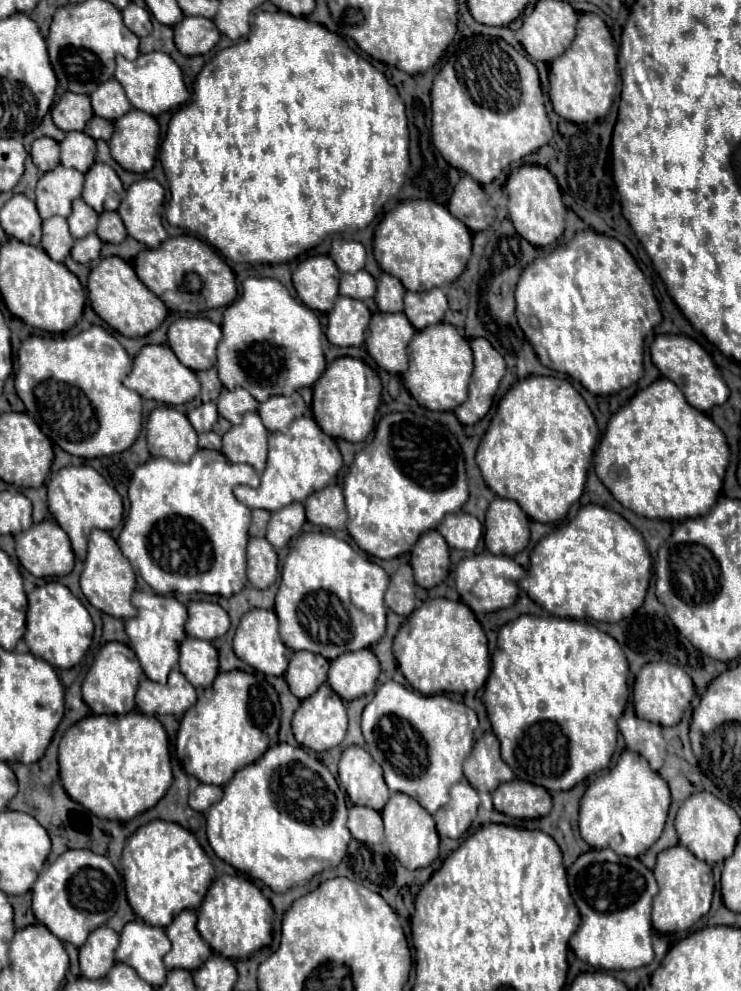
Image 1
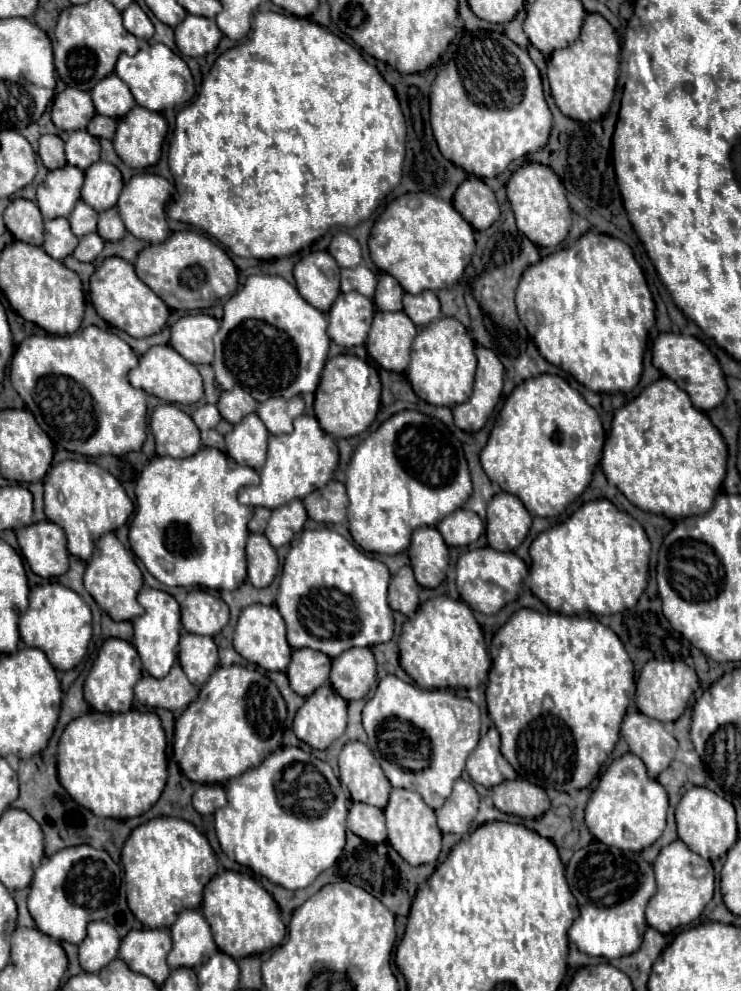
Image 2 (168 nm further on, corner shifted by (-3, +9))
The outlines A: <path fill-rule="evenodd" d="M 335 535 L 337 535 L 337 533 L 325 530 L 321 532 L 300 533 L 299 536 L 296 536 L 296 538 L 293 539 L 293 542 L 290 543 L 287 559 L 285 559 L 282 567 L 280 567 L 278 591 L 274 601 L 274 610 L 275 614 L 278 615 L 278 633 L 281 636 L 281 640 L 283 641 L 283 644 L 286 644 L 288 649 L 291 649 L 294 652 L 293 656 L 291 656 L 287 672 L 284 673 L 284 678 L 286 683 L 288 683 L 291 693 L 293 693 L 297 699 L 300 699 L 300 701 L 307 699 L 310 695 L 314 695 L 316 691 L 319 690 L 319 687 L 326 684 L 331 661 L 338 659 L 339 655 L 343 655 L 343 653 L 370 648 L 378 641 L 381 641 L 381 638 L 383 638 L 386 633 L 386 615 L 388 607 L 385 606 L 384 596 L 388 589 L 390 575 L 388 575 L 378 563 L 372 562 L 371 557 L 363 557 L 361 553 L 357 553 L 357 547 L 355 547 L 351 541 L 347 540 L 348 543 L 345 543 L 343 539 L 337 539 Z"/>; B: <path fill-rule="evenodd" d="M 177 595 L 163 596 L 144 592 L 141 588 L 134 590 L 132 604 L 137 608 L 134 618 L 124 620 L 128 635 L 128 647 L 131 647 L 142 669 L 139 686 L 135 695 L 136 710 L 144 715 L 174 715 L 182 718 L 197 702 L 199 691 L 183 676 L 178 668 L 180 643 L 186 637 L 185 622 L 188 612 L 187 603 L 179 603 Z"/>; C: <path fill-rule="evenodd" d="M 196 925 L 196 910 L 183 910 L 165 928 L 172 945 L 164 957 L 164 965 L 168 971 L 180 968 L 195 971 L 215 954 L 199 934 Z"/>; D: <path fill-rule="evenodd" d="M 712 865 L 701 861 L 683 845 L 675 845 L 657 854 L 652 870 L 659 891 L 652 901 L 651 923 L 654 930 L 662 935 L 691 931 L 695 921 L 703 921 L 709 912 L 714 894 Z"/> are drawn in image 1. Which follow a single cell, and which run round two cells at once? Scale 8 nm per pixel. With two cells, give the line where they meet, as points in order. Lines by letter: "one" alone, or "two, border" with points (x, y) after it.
A: two, border (294, 652), (297, 650), (310, 650), (316, 654), (321, 654), (329, 662)
B: two, border (176, 667), (168, 673), (164, 683), (157, 683), (142, 674)
C: one
D: one

